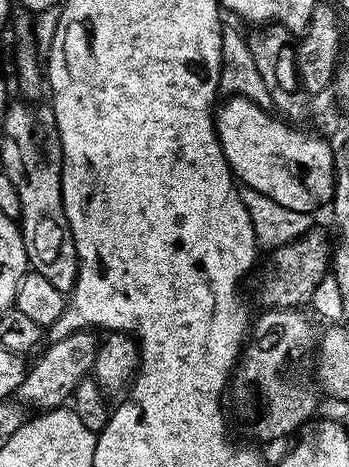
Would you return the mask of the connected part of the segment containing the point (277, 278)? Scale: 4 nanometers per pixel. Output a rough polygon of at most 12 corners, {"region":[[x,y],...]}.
{"region":[[318,231],[270,250],[255,293],[263,307],[310,302],[331,267]]}

